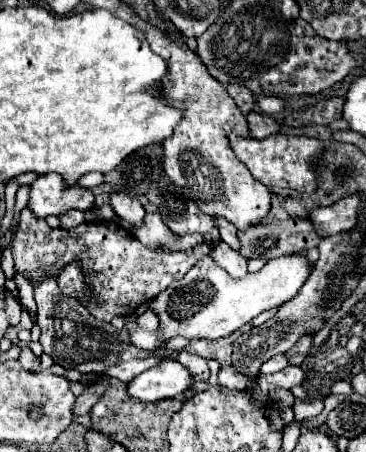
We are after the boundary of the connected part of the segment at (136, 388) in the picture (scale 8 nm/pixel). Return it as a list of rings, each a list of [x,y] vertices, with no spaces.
[[[167,358],[157,366],[145,370],[129,382],[129,396],[141,402],[157,402],[163,398],[177,398],[193,384],[189,368],[175,358]]]

